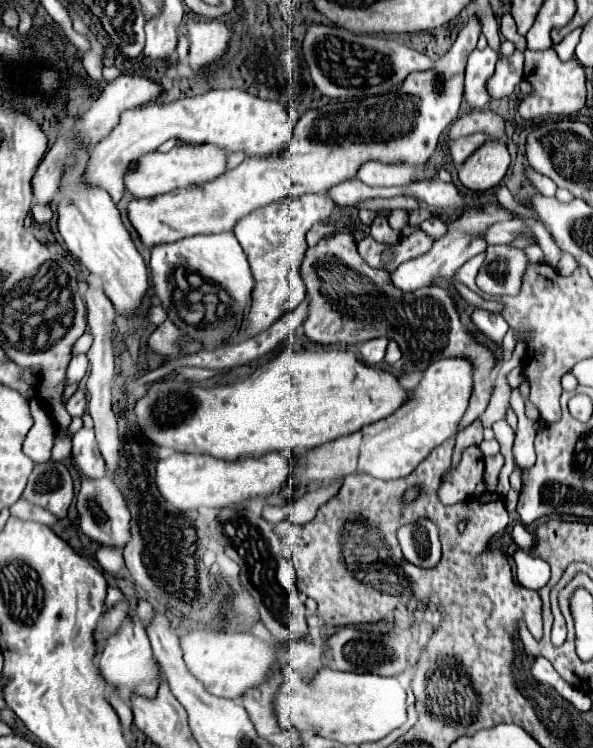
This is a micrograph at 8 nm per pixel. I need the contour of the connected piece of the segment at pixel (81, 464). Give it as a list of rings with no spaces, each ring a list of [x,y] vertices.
[[[80,429],[72,439],[72,459],[76,461],[78,469],[86,477],[104,477],[106,475],[106,463],[100,455],[94,429]]]

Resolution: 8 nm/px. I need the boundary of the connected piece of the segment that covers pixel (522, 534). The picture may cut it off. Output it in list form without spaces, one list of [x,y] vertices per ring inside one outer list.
[[[520,523],[514,527],[512,537],[514,537],[514,543],[516,543],[520,549],[524,549],[524,551],[530,551],[530,549],[536,547],[536,537],[534,537],[524,525],[520,525]]]

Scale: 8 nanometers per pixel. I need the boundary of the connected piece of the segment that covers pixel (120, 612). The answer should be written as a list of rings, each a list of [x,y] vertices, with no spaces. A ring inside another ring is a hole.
[[[116,605],[114,609],[110,609],[108,613],[102,615],[102,621],[100,621],[100,625],[98,625],[98,629],[96,629],[96,635],[94,635],[100,651],[102,651],[102,641],[104,641],[110,633],[116,633],[116,631],[118,631],[120,623],[122,623],[124,617],[130,613],[130,609],[132,609],[132,605]]]

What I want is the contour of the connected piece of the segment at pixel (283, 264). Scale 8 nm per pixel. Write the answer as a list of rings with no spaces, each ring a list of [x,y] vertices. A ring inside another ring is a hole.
[[[316,193],[270,203],[238,221],[238,225],[234,227],[234,235],[248,255],[250,269],[256,281],[254,301],[248,309],[246,325],[238,337],[240,341],[268,329],[276,319],[280,319],[284,313],[292,311],[304,301],[304,283],[300,279],[300,263],[308,247],[304,235],[314,223],[326,221],[332,209],[334,203],[326,195]]]

